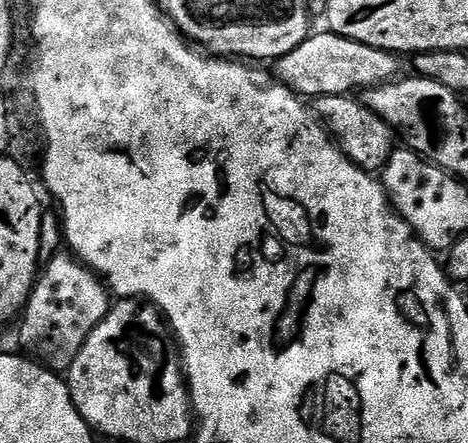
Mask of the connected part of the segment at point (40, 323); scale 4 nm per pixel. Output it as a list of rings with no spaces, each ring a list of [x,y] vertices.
[[[59,251],[42,266],[18,322],[22,352],[45,368],[66,374],[91,332],[105,319],[109,308],[107,297],[109,290],[96,274],[76,261],[70,252]]]

